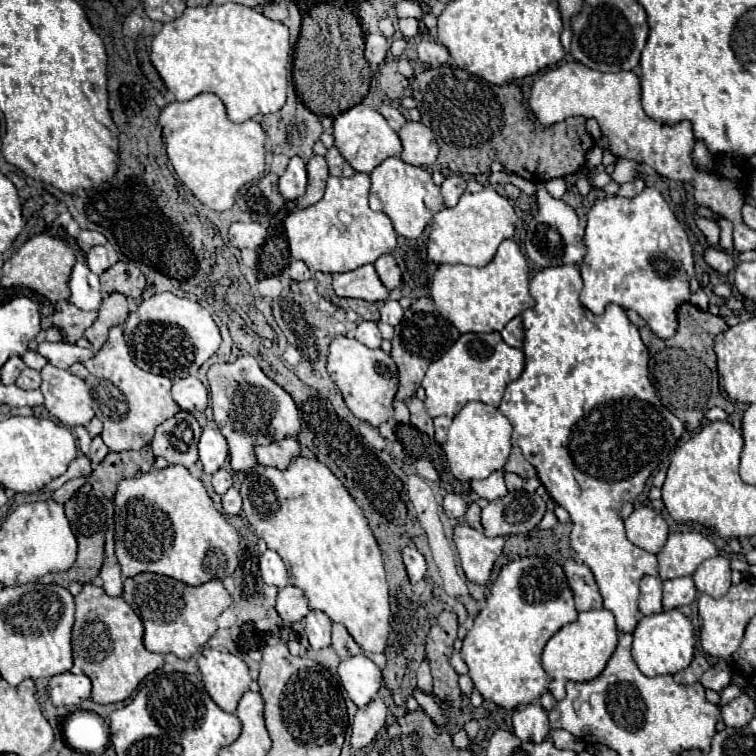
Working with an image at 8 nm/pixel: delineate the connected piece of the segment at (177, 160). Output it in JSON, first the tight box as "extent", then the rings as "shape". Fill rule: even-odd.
{"extent":[159,94,265,210],"shape":[[[199,94],[187,102],[171,102],[161,110],[159,124],[163,126],[163,138],[167,146],[169,162],[179,180],[193,192],[193,196],[211,210],[229,210],[241,186],[253,182],[265,168],[265,132],[259,122],[247,120],[235,124],[227,118],[223,102],[215,94]]]}

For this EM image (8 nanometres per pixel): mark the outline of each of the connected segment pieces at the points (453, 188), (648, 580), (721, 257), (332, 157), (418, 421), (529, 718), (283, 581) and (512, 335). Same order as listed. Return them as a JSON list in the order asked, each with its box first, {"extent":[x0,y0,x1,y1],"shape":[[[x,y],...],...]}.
[{"extent":[441,176,465,206],"shape":[[[449,176],[443,184],[441,184],[441,196],[443,196],[443,204],[445,206],[455,206],[459,196],[465,192],[465,180],[461,176]]]},{"extent":[639,576,663,616],"shape":[[[643,576],[641,578],[641,596],[639,596],[639,612],[649,616],[663,610],[661,606],[661,580],[657,576]]]},{"extent":[705,248,735,274],"shape":[[[707,248],[705,250],[705,262],[713,268],[713,270],[717,270],[717,272],[721,272],[721,274],[727,274],[729,270],[733,270],[735,268],[735,264],[733,264],[733,258],[725,252],[725,250],[721,250],[721,248]]]},{"extent":[325,148,355,176],"shape":[[[329,148],[325,154],[325,160],[329,164],[329,174],[331,176],[353,176],[355,170],[349,166],[349,162],[339,154],[337,148]]]},{"extent":[407,398,433,434],"shape":[[[409,398],[407,400],[407,408],[409,408],[409,412],[411,412],[411,424],[415,426],[415,428],[419,428],[421,432],[425,432],[425,434],[433,434],[433,418],[427,414],[427,410],[425,410],[425,404],[419,400],[419,398]]]},{"extent":[513,704,549,742],"shape":[[[529,704],[513,712],[513,732],[523,742],[543,742],[549,734],[547,712],[539,704]]]},{"extent":[259,550,289,588],"shape":[[[267,550],[259,558],[259,572],[261,572],[261,578],[263,578],[265,584],[277,586],[277,588],[283,588],[283,586],[289,584],[285,564],[283,564],[281,556],[275,550]]]},{"extent":[501,316,523,348],"shape":[[[515,316],[503,330],[501,330],[501,336],[503,340],[513,346],[513,348],[521,348],[523,346],[523,324],[521,324],[521,318]]]}]

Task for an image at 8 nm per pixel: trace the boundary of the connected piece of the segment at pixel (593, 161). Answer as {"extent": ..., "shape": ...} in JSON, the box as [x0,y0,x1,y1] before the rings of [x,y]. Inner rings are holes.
{"extent":[585,146,603,168],"shape":[[[593,146],[589,152],[587,152],[587,162],[585,162],[585,168],[597,168],[601,166],[601,160],[603,160],[603,150],[599,146]]]}

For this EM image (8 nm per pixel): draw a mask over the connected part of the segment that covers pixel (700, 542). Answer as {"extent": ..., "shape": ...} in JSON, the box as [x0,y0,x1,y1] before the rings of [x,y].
{"extent":[657,532,717,580],"shape":[[[677,532],[669,534],[667,544],[657,554],[659,578],[671,580],[679,576],[691,576],[695,568],[707,560],[717,556],[717,548],[699,532]]]}

